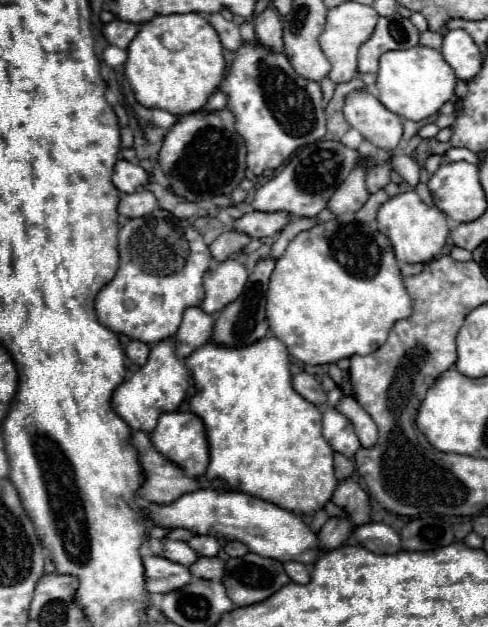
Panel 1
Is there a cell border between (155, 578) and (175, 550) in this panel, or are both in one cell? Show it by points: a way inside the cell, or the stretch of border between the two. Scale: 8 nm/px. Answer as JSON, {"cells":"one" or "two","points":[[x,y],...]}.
{"cells":"two","points":[[149,553],[189,567]]}

